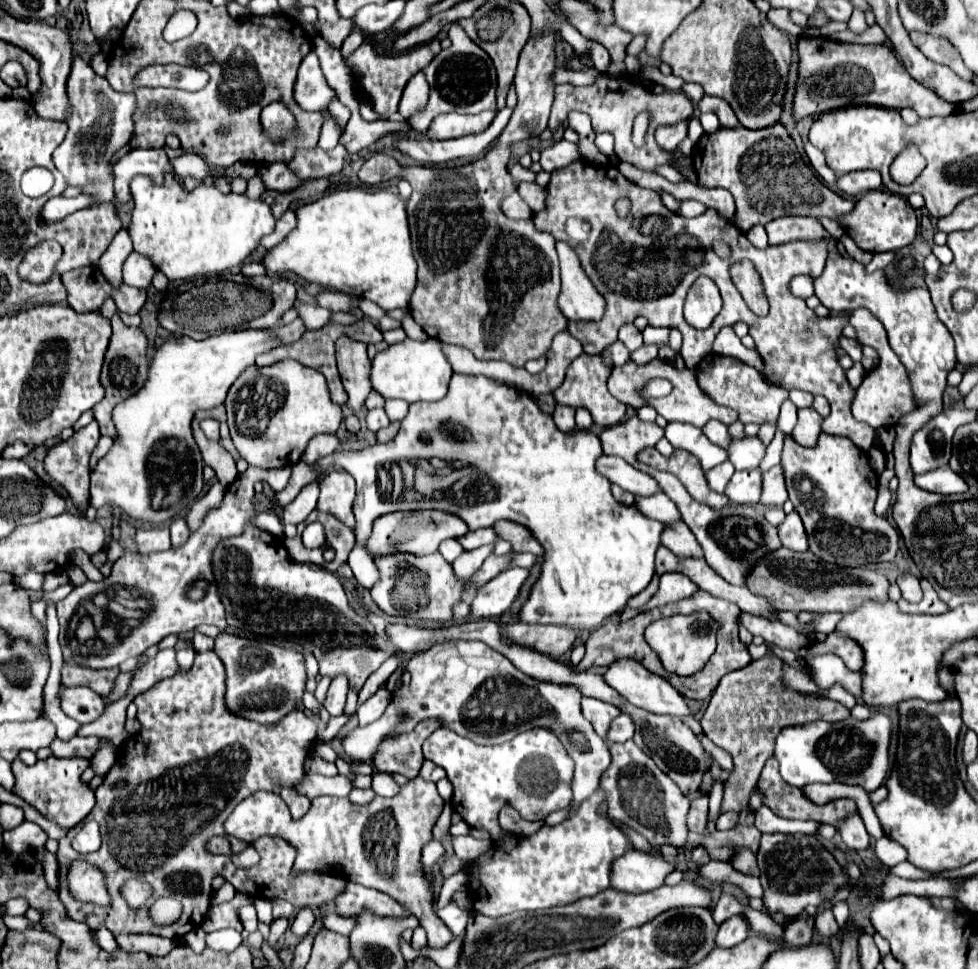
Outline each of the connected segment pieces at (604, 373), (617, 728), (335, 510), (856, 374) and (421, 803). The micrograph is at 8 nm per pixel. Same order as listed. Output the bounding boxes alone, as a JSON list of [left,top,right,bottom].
[[552,357,626,427],[606,713,634,745],[318,471,356,531],[846,363,864,389],[224,777,452,947]]

